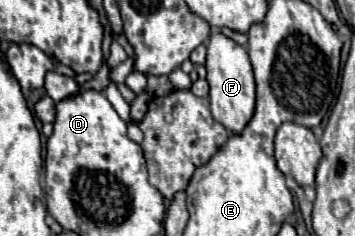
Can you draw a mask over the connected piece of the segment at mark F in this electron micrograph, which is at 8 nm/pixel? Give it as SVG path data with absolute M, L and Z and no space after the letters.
M212 32L208 40L208 56L206 56L206 70L208 70L208 84L210 84L210 110L212 116L226 126L228 132L240 132L246 122L250 122L254 114L256 102L256 88L254 88L254 74L248 52L244 46L236 44L222 32Z

